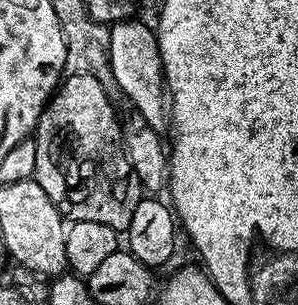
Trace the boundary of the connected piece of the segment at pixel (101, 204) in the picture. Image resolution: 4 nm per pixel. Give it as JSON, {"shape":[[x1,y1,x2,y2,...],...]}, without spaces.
{"shape":[[70,72,58,85,37,121,32,180,47,191,47,199,55,203,62,218,70,222,104,223,112,229,125,231,131,223,131,215,135,215,135,207,143,200,143,190,125,154,123,129,117,126,117,113,113,110,113,101,108,93,110,90,94,73,76,72]]}

